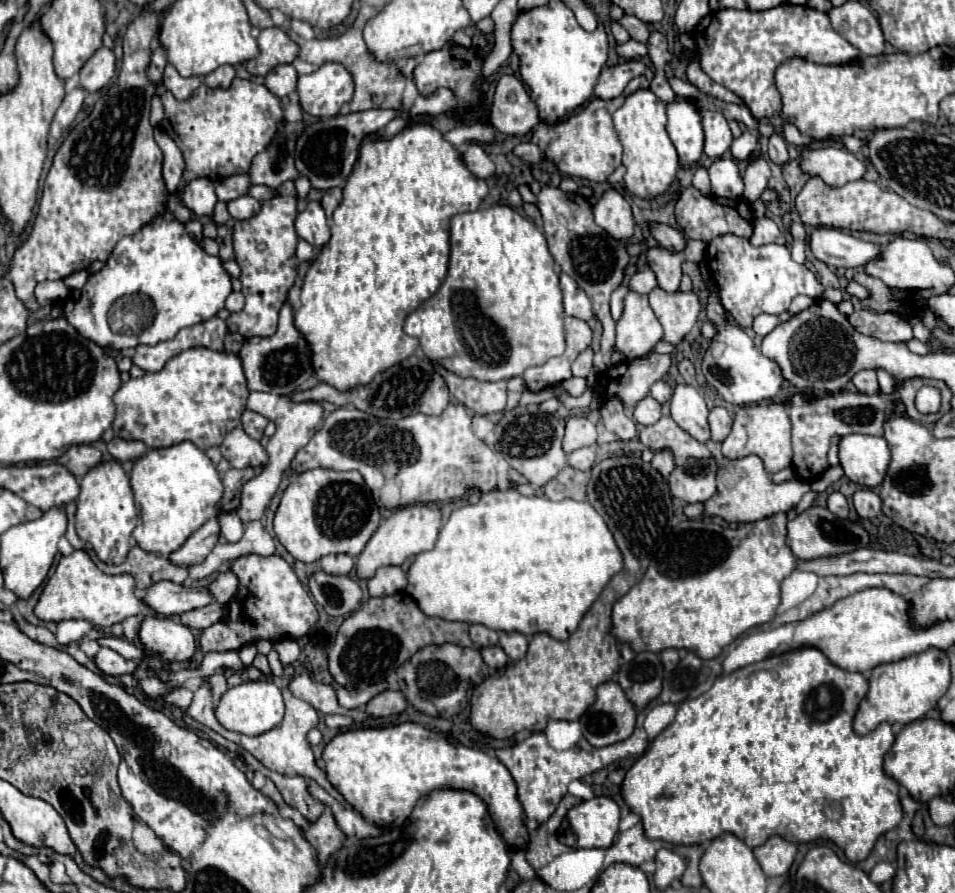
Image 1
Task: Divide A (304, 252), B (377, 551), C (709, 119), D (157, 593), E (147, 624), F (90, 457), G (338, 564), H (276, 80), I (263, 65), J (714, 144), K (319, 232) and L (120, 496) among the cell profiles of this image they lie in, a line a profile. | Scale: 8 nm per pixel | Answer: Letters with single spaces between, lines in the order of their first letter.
A
B
C J
D
E
F
G
H
I
K
L

